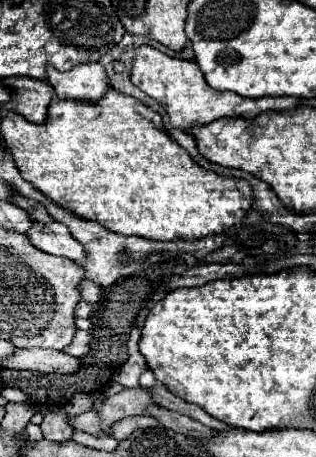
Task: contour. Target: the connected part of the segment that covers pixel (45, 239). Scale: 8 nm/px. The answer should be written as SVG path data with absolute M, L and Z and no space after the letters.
M35 223L27 237L45 253L67 257L75 263L83 263L87 257L85 247L75 237L71 237L69 229L61 223Z

